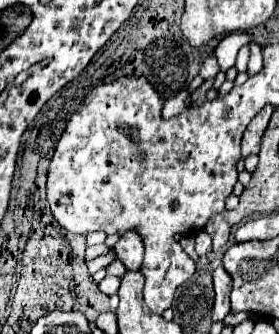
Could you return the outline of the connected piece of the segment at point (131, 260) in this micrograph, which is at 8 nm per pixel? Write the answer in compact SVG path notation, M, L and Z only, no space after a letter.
M129 231L127 235L123 235L117 243L115 243L115 253L117 259L129 269L129 271L137 271L141 261L143 261L144 245L139 239L137 233Z

